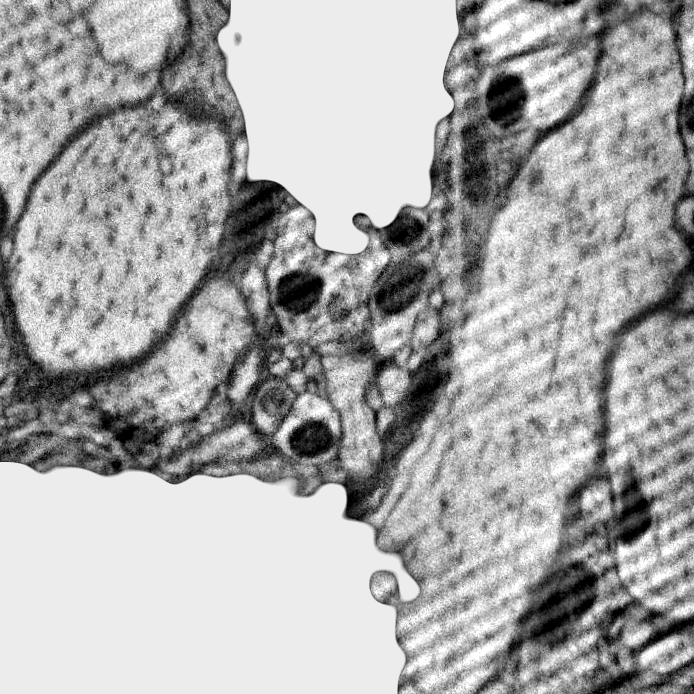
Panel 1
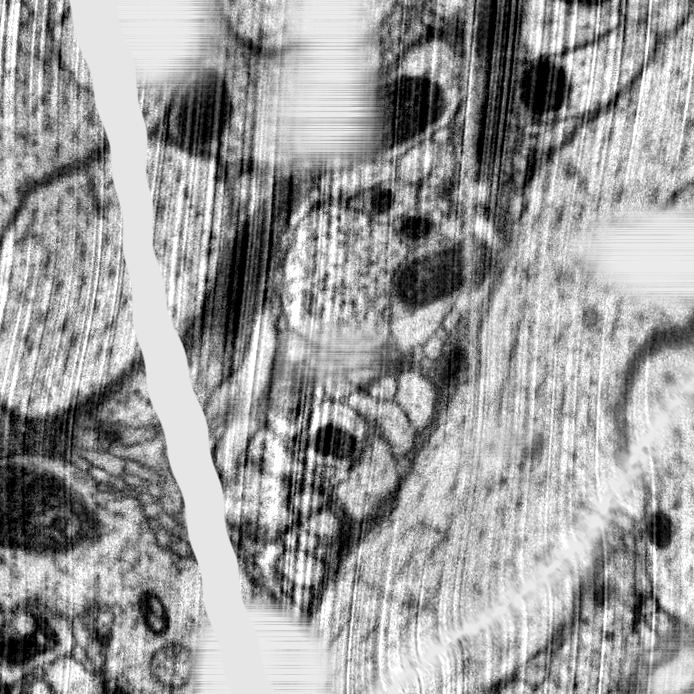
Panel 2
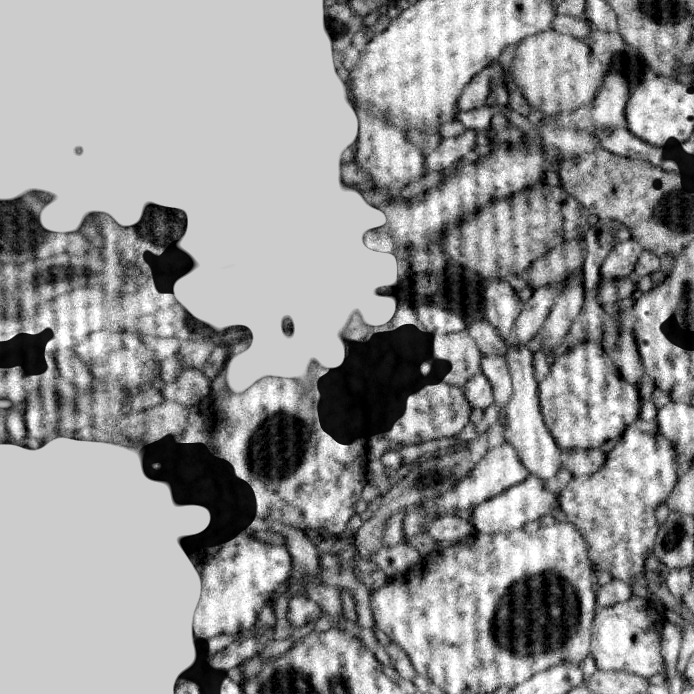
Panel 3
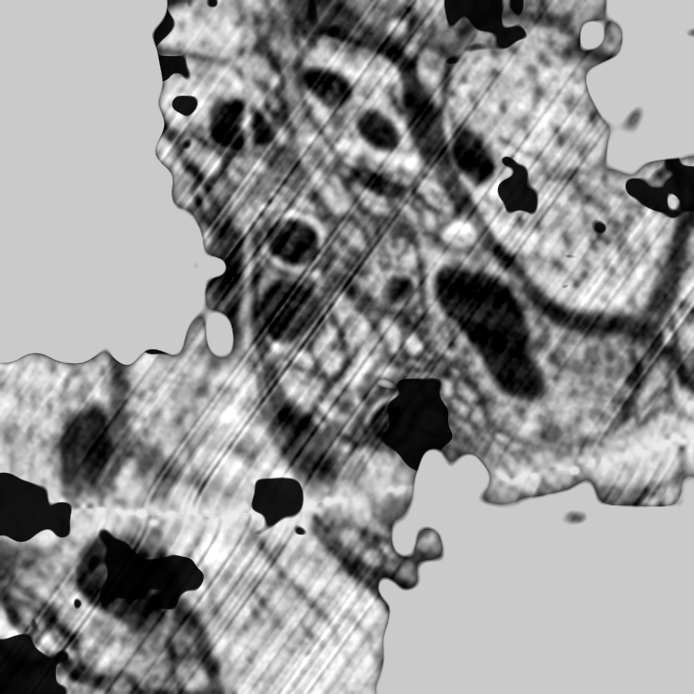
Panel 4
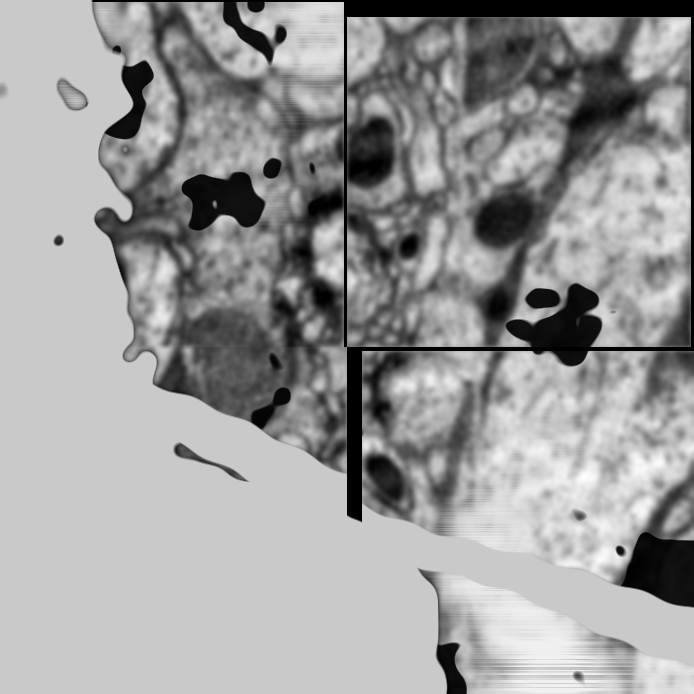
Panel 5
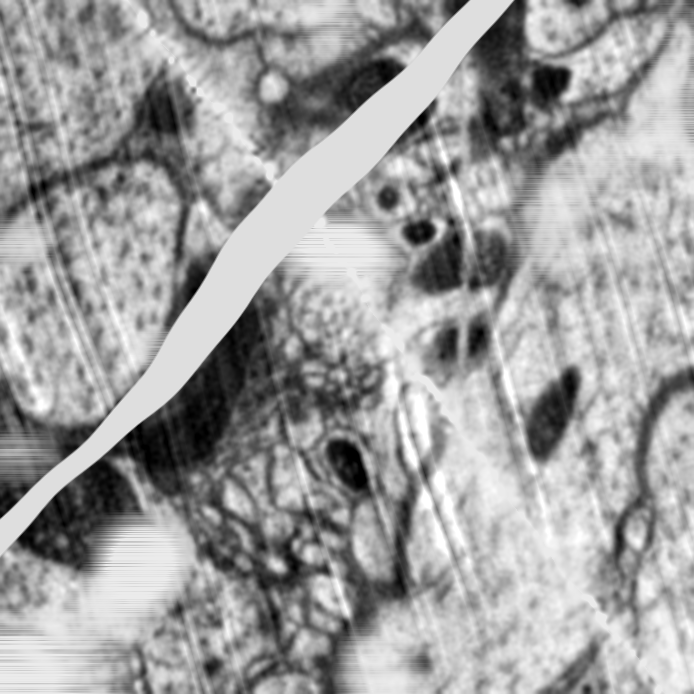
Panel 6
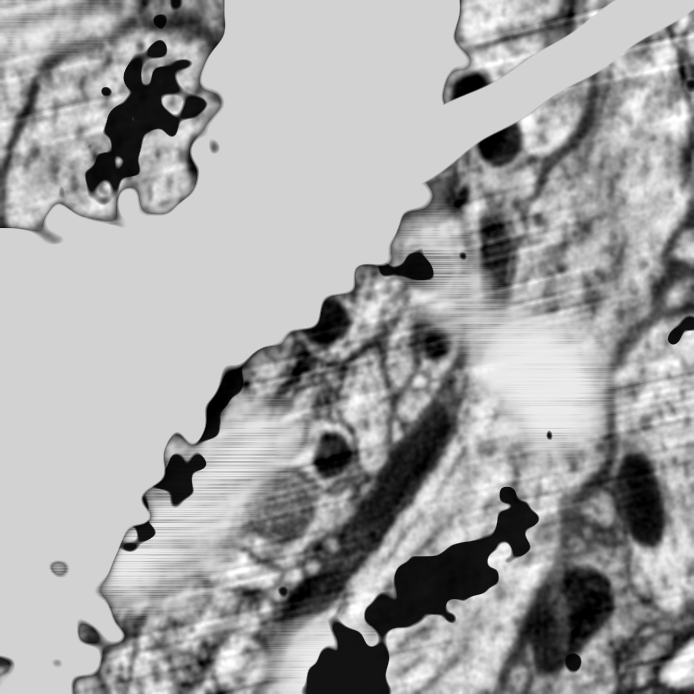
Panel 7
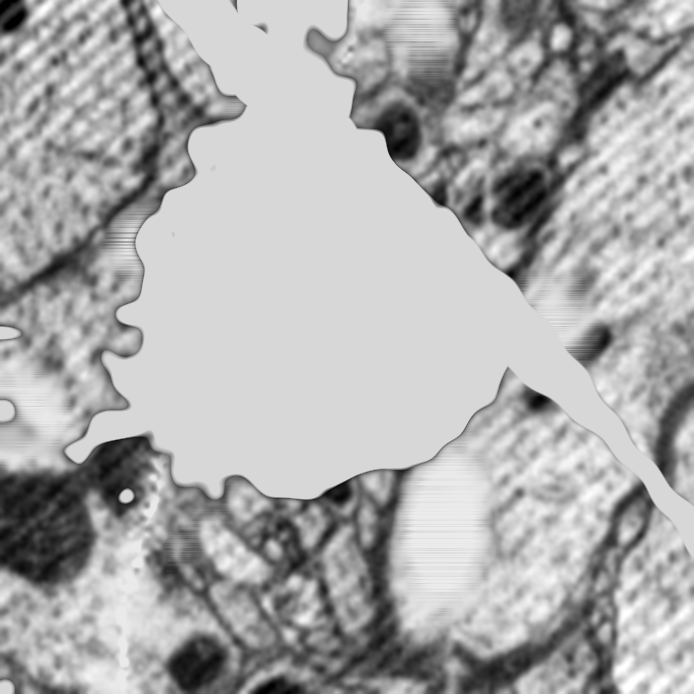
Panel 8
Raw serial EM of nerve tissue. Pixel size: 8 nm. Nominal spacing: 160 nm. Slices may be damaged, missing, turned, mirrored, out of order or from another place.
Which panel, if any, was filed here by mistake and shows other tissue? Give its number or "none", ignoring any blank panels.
3

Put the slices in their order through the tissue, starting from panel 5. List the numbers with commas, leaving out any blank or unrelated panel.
5, 8, 6, 2, 1, 7, 4

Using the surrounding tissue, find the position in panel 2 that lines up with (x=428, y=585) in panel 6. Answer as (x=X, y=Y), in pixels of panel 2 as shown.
(x=413, y=564)

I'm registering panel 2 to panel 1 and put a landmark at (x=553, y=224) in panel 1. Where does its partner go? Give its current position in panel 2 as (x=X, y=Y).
(x=565, y=227)

